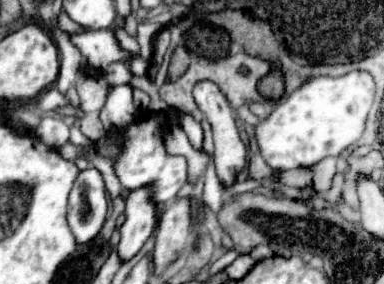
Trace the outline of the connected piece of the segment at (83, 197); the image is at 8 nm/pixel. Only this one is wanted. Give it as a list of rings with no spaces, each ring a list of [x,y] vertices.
[[[95,167],[79,171],[69,195],[69,227],[79,245],[89,243],[105,225],[109,209],[109,193],[103,175]]]

